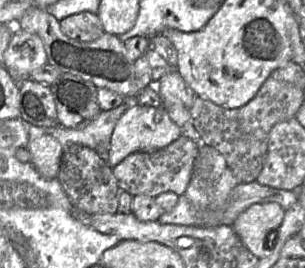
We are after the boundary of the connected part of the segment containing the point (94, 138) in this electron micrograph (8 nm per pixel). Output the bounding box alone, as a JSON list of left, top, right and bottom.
[45,98,137,162]

